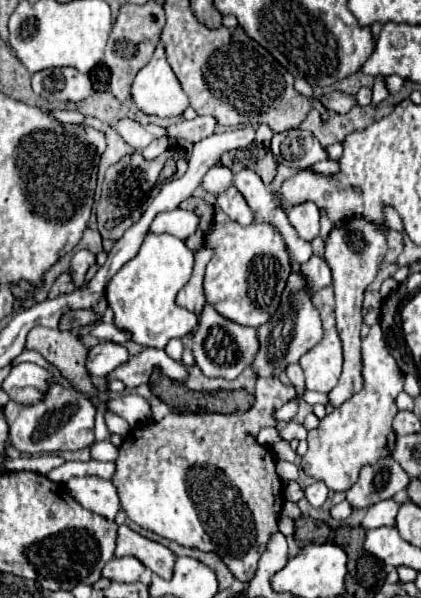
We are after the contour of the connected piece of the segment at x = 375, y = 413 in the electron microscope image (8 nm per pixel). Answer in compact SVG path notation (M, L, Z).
M371 326L361 348L363 356L363 378L365 388L339 406L333 414L327 414L319 428L309 430L309 450L302 457L301 468L315 480L325 482L333 492L347 491L351 482L355 484L359 470L365 464L375 464L379 458L389 456L395 448L395 432L391 422L397 414L395 398L403 390L403 374L391 356L381 326Z

